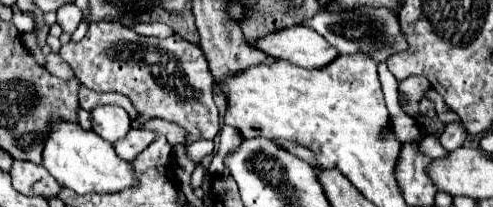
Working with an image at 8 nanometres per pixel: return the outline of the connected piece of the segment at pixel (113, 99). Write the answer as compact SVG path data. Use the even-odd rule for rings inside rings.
M80 87L80 107L86 109L86 111L92 111L92 107L96 105L120 105L128 111L128 115L132 119L136 119L138 111L136 107L132 105L132 101L126 97L126 95L120 95L120 93L96 93L88 87Z

